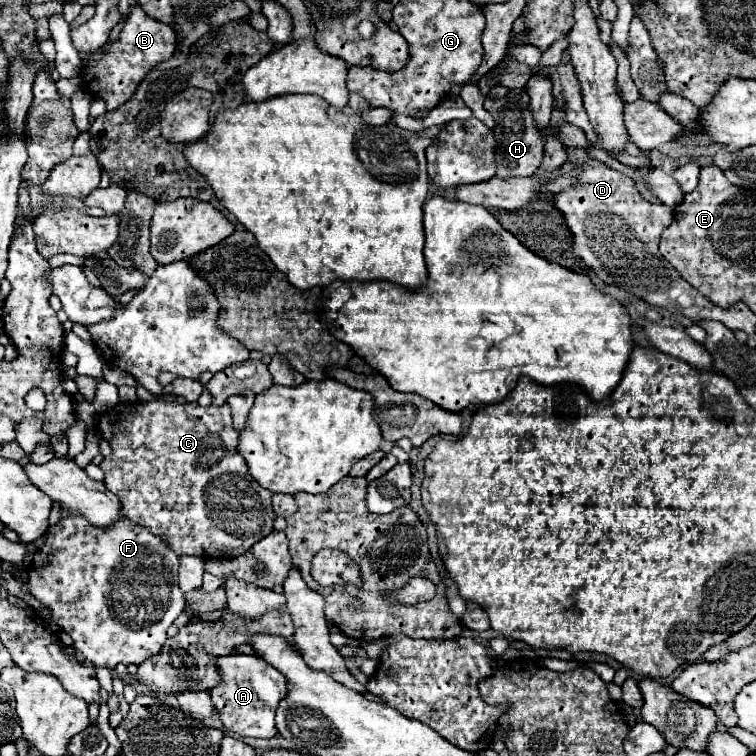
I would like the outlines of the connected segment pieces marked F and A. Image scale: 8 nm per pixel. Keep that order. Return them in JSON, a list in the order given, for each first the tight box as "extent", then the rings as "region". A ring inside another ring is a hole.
[{"extent":[28,515,186,669],"region":[[[68,515],[68,517],[62,517],[62,519],[58,521],[58,527],[50,527],[50,529],[48,529],[48,539],[46,539],[44,547],[40,547],[40,549],[36,551],[36,555],[34,555],[34,561],[32,561],[32,565],[30,565],[30,575],[28,575],[28,579],[30,579],[30,593],[50,611],[52,621],[54,621],[64,633],[72,635],[72,641],[74,641],[74,647],[78,649],[78,653],[82,653],[82,657],[88,659],[96,669],[98,669],[98,667],[114,669],[118,663],[124,663],[124,665],[136,663],[136,665],[138,665],[138,663],[142,663],[144,659],[148,659],[148,657],[152,657],[152,655],[160,653],[164,641],[168,639],[166,629],[168,629],[168,627],[174,623],[174,619],[184,611],[186,601],[184,601],[184,595],[182,595],[182,591],[180,591],[180,587],[178,587],[178,563],[180,563],[180,559],[168,549],[166,541],[164,541],[162,537],[152,535],[148,527],[136,525],[134,521],[130,521],[130,519],[126,519],[126,517],[124,517],[124,521],[118,521],[112,529],[102,531],[102,529],[92,527],[86,519],[82,519],[82,517],[78,517],[78,515]],[[152,587],[168,587],[168,593],[152,593]]]},{"extent":[210,655,288,737],"region":[[[226,655],[220,657],[216,665],[220,669],[222,681],[210,691],[210,695],[224,727],[238,735],[274,737],[276,735],[274,719],[268,719],[268,715],[276,713],[278,703],[288,693],[288,679],[278,669],[274,669],[256,655]]]}]

